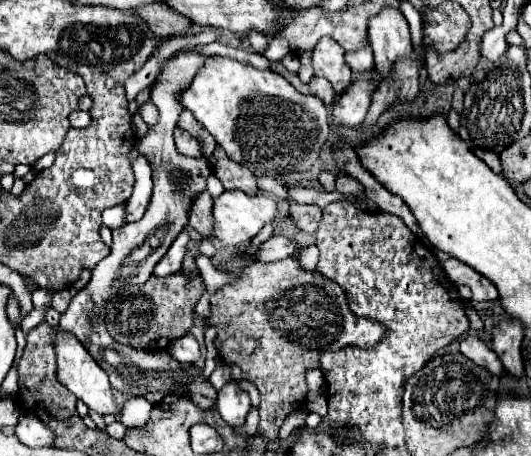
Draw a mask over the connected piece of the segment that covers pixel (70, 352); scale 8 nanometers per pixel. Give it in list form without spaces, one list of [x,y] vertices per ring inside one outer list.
[[[56,331],[54,337],[52,337],[52,345],[54,345],[54,351],[56,351],[56,375],[58,375],[58,381],[68,389],[72,391],[78,399],[82,399],[88,409],[100,413],[100,415],[118,415],[118,405],[114,403],[114,397],[112,397],[112,387],[108,383],[108,375],[104,373],[104,369],[94,361],[94,357],[86,351],[86,347],[72,335],[72,333],[66,333],[66,331]]]

